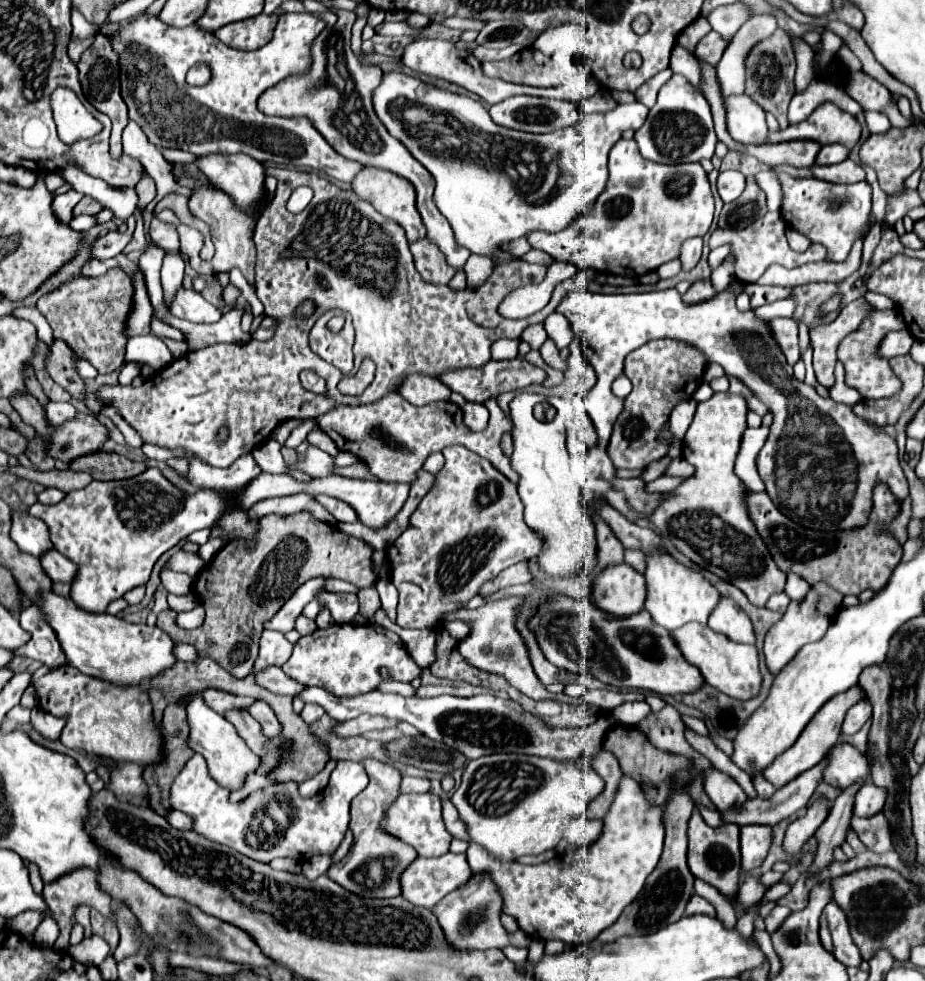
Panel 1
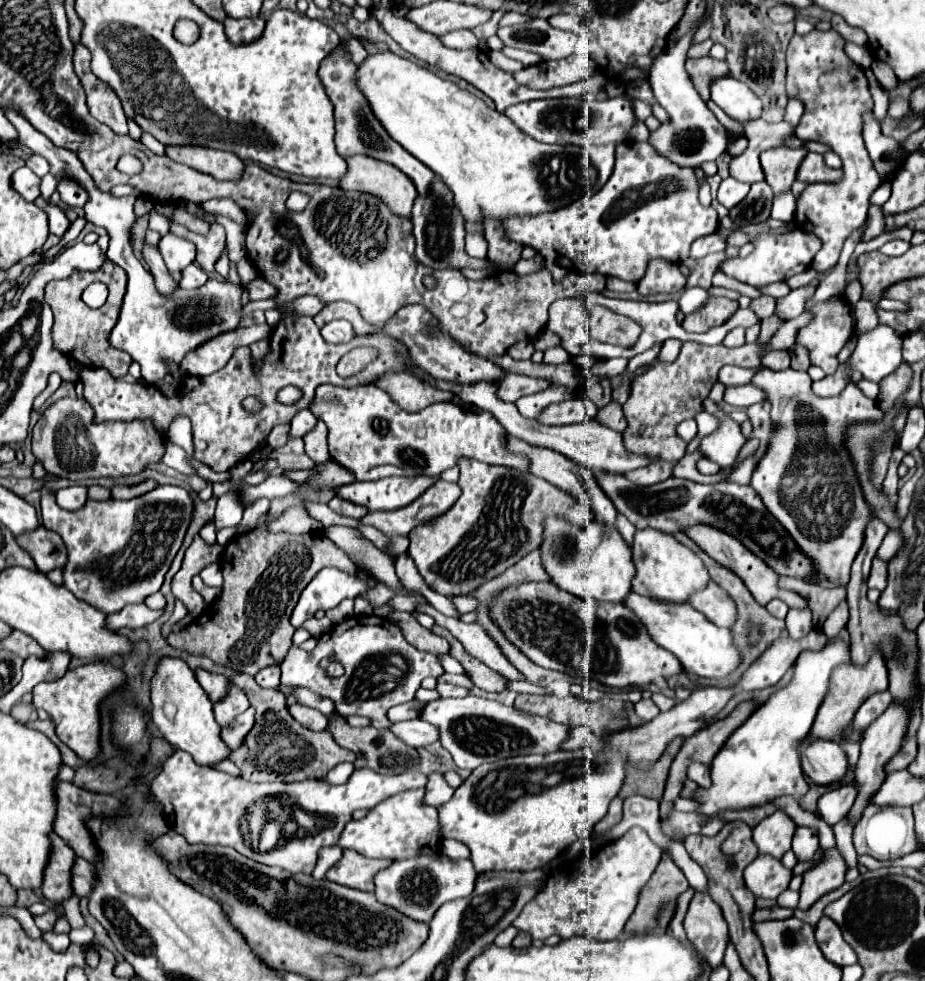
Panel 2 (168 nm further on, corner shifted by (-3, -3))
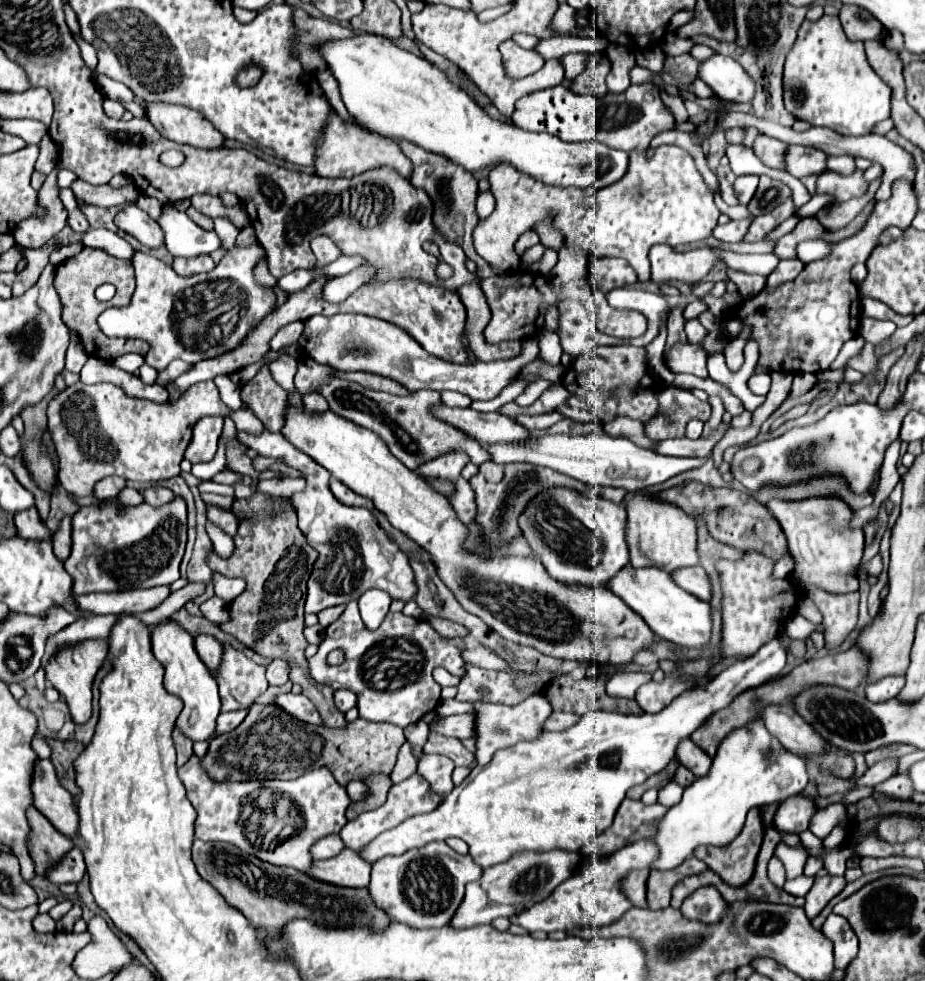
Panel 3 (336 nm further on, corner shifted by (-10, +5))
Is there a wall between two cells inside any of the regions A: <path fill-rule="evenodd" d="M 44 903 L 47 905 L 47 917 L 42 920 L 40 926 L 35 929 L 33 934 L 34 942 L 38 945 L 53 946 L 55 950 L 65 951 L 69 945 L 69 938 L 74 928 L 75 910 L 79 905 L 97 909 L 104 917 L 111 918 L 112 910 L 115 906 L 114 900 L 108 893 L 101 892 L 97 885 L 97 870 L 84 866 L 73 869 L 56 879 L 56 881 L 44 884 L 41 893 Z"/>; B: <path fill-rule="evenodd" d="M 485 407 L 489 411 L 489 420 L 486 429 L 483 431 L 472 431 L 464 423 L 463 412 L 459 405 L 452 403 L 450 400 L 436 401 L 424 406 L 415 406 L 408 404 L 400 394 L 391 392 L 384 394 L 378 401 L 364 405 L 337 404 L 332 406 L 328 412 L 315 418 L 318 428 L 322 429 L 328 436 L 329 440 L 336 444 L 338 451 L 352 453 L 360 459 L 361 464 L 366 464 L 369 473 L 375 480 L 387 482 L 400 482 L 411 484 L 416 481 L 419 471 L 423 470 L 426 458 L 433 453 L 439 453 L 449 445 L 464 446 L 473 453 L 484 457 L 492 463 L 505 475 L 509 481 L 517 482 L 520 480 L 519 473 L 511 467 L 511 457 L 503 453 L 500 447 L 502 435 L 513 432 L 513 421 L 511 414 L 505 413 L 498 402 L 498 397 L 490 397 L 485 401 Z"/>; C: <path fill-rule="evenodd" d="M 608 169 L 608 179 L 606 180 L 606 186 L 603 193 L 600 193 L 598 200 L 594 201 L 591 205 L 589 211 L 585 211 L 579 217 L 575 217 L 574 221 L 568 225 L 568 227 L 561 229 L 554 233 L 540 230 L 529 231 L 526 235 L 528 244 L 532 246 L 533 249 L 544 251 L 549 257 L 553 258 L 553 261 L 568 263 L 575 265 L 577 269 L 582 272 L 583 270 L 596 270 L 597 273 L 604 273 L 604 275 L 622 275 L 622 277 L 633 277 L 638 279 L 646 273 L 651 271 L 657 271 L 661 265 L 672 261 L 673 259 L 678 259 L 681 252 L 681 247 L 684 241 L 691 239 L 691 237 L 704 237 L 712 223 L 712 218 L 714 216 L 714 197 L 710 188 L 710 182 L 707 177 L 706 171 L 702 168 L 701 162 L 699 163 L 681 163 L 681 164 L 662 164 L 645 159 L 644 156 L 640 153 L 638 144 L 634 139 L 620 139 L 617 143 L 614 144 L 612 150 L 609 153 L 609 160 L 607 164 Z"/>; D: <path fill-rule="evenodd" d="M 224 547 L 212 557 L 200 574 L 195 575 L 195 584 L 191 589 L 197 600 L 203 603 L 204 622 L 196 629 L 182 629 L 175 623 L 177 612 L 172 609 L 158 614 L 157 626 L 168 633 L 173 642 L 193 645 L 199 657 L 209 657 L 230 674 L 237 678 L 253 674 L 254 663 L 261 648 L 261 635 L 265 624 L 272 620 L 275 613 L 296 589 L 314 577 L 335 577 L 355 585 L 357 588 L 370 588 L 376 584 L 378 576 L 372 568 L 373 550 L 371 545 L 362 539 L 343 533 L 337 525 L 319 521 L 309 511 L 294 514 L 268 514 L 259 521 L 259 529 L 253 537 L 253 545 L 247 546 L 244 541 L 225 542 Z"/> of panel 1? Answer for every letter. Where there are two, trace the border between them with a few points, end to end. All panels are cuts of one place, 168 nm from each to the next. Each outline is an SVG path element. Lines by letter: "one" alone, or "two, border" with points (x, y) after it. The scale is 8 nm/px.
A: two, border (47, 914), (51, 916), (58, 928), (58, 935), (53, 945)
B: one
C: one
D: one

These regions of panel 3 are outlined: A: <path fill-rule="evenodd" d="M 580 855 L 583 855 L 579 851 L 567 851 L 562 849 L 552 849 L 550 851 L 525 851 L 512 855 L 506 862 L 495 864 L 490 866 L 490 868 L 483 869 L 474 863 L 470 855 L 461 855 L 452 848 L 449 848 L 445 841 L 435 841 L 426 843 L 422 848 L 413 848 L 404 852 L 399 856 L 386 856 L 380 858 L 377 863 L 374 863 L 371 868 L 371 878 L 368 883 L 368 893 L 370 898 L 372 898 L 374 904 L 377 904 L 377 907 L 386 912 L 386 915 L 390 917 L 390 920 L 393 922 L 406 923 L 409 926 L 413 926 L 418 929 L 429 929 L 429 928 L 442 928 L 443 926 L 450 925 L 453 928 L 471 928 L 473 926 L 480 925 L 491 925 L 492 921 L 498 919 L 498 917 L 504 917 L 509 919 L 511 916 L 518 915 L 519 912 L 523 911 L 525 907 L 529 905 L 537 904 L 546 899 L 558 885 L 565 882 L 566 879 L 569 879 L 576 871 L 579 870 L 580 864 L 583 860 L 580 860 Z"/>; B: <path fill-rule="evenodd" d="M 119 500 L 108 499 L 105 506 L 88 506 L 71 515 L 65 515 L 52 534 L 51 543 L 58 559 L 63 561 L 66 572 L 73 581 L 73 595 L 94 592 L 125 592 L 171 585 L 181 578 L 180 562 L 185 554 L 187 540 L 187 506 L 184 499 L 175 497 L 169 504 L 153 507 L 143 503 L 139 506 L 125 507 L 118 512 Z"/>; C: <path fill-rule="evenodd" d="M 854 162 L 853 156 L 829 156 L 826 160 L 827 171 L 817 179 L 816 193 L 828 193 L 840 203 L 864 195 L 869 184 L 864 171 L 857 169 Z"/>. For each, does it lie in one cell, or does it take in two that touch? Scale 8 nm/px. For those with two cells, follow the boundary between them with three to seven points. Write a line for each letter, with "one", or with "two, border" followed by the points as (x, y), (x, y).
A: two, border (483, 869), (480, 877), (470, 881), (464, 887), (462, 899), (448, 922), (449, 924)
B: two, border (73, 516), (71, 518), (70, 551), (62, 560)
C: two, border (856, 169), (848, 175), (826, 172)

